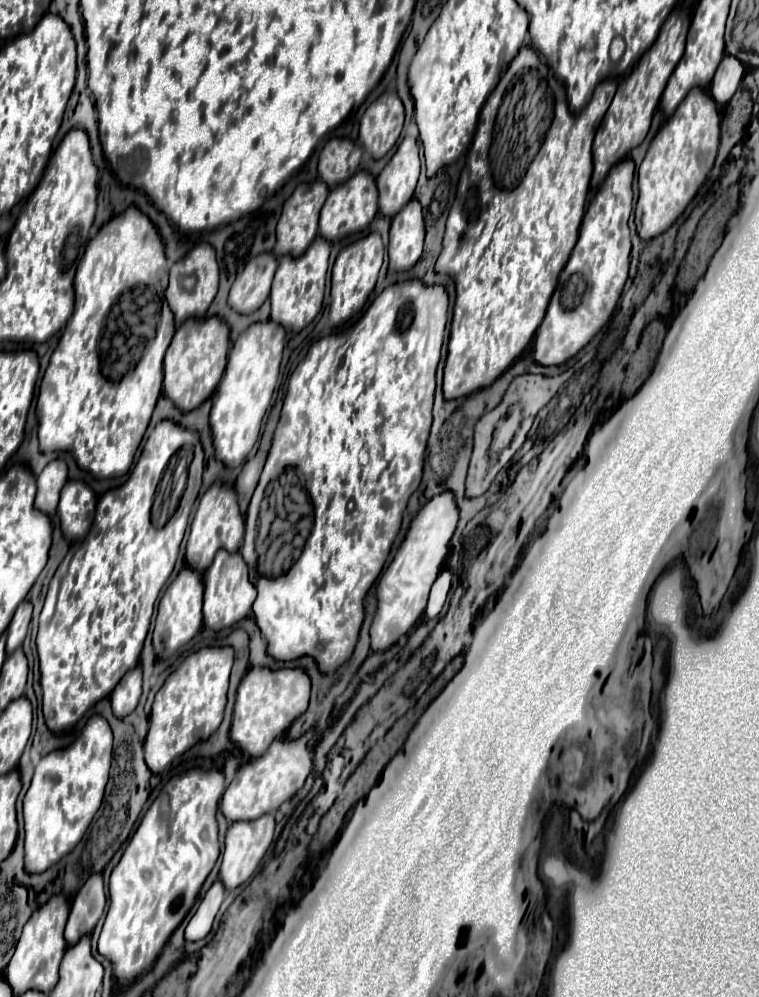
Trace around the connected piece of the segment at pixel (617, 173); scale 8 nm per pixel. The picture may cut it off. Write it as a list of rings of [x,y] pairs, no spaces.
[[[631,159],[619,161],[615,167],[611,167],[607,179],[589,201],[577,245],[565,269],[561,271],[557,289],[553,293],[557,299],[553,297],[549,313],[545,313],[545,319],[535,335],[533,357],[541,365],[561,365],[571,359],[595,337],[595,333],[609,321],[617,307],[629,273],[631,239],[627,221],[633,207],[633,171],[635,165]]]

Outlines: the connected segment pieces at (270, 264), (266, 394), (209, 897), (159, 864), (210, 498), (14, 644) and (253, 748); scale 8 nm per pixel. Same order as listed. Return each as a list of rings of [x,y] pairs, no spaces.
[[[273,251],[251,257],[237,273],[231,291],[229,305],[239,313],[253,313],[269,297],[271,281],[277,269],[277,257]]]
[[[275,321],[249,325],[233,343],[227,369],[221,377],[211,407],[211,433],[215,457],[227,467],[239,467],[245,455],[253,449],[259,439],[263,417],[269,409],[269,401],[277,385],[283,347],[285,329]]]
[[[217,879],[211,889],[205,893],[205,897],[199,903],[197,913],[191,917],[191,921],[185,927],[185,941],[199,941],[203,937],[207,937],[207,933],[211,931],[213,919],[219,911],[219,905],[223,903],[225,897],[225,887],[223,883]]]
[[[189,769],[169,779],[143,815],[109,877],[109,913],[99,935],[99,953],[111,959],[119,981],[143,975],[183,921],[219,857],[217,807],[225,777],[217,769]]]
[[[215,481],[199,499],[199,507],[195,511],[195,517],[191,521],[191,531],[189,531],[189,539],[187,539],[187,549],[185,549],[185,559],[187,565],[197,569],[199,573],[207,571],[207,567],[211,565],[211,559],[215,557],[217,549],[227,549],[231,553],[239,551],[239,545],[243,541],[243,531],[245,531],[245,521],[239,513],[239,505],[237,505],[237,495],[235,489]]]
[[[21,601],[9,627],[7,627],[7,655],[11,651],[15,651],[17,647],[21,647],[25,635],[27,635],[27,627],[29,627],[29,621],[31,621],[31,611],[33,611],[33,605],[29,601]]]
[[[251,667],[237,689],[231,739],[251,757],[263,755],[271,741],[283,735],[291,723],[307,709],[309,689],[309,675],[301,667],[277,671],[267,667]]]

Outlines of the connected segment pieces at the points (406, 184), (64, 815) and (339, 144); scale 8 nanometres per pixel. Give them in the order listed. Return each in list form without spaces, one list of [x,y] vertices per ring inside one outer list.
[[[405,137],[387,167],[377,177],[379,211],[393,217],[407,199],[413,197],[419,177],[419,149],[413,137]]]
[[[91,715],[77,739],[63,749],[41,757],[31,787],[23,799],[25,815],[25,869],[41,873],[71,851],[85,835],[93,815],[101,807],[109,779],[113,735],[101,715]]]
[[[333,137],[325,143],[319,155],[319,177],[335,187],[347,181],[357,169],[361,161],[361,149],[355,141],[345,137]]]

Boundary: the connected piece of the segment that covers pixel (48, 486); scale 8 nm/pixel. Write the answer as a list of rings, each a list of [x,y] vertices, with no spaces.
[[[63,459],[51,461],[41,475],[37,477],[37,509],[45,511],[47,515],[53,515],[59,503],[59,491],[67,481],[67,465]]]

